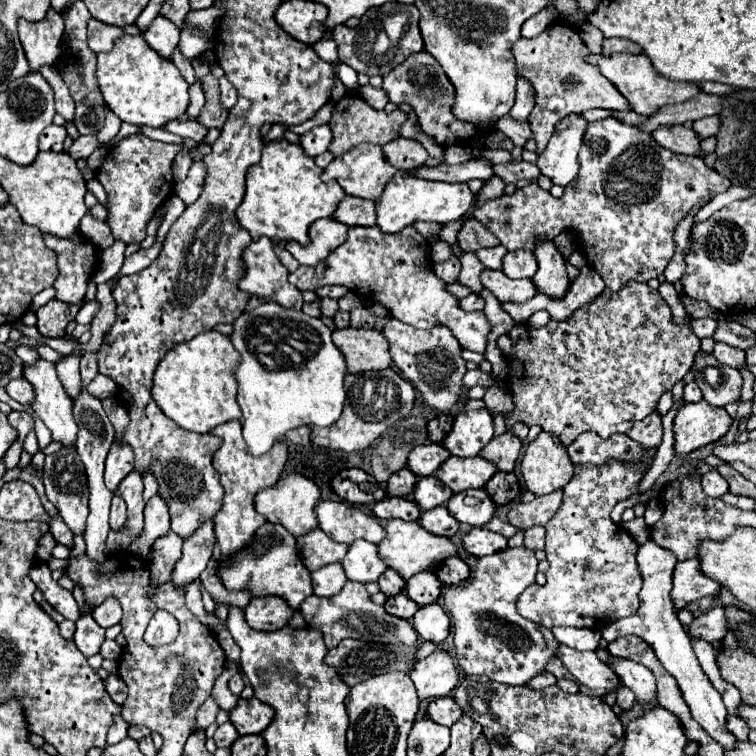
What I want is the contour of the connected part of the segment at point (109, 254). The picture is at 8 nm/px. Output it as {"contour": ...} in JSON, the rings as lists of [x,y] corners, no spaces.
{"contour":[[[114,242],[114,246],[106,248],[104,254],[102,254],[102,260],[98,264],[98,270],[92,276],[92,280],[102,284],[102,282],[108,282],[110,278],[114,278],[120,272],[120,268],[122,268],[124,250],[126,250],[124,242]]]}

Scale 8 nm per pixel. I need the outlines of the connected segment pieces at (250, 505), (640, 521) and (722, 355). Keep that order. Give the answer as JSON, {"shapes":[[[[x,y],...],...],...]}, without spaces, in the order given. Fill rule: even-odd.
{"shapes":[[[[232,420],[232,422],[226,422],[226,424],[220,424],[214,428],[214,434],[222,438],[222,446],[220,450],[214,454],[214,468],[218,470],[220,474],[220,480],[222,480],[222,486],[226,488],[226,496],[224,496],[224,506],[222,510],[218,512],[218,516],[214,518],[214,530],[216,530],[216,540],[218,540],[218,546],[220,546],[220,556],[224,560],[232,558],[234,554],[242,552],[254,538],[256,530],[260,526],[264,526],[268,520],[256,512],[254,508],[254,498],[260,490],[264,488],[270,488],[274,486],[278,480],[280,480],[280,474],[284,470],[284,464],[286,464],[286,456],[288,456],[288,450],[286,450],[286,442],[280,442],[280,444],[274,444],[272,452],[266,452],[264,456],[252,456],[248,452],[248,446],[244,444],[244,438],[242,438],[242,432],[240,432],[240,422]]],[[[634,518],[632,522],[624,522],[622,526],[630,532],[630,536],[632,536],[638,544],[644,544],[646,540],[650,540],[650,528],[646,526],[644,518]]],[[[716,342],[712,354],[720,364],[726,364],[726,366],[732,366],[732,368],[738,368],[738,366],[744,364],[744,352],[738,350],[738,348],[732,348],[728,344],[722,344],[722,342]]]]}

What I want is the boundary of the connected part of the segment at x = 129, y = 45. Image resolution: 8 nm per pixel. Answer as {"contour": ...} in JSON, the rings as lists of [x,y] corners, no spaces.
{"contour":[[[124,34],[114,42],[110,52],[98,54],[96,76],[106,104],[122,122],[160,128],[182,116],[190,104],[188,82],[182,78],[180,70],[170,58],[152,50],[142,36]]]}

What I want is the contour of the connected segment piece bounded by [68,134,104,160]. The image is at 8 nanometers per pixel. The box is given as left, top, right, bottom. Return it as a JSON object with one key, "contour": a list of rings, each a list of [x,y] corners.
{"contour":[[[90,134],[90,136],[80,136],[78,140],[74,140],[74,144],[72,144],[72,148],[70,148],[70,156],[74,158],[74,160],[78,160],[78,158],[88,158],[94,150],[98,150],[98,148],[104,148],[104,144],[100,144],[100,140],[98,140],[98,136],[94,136],[94,134]]]}

